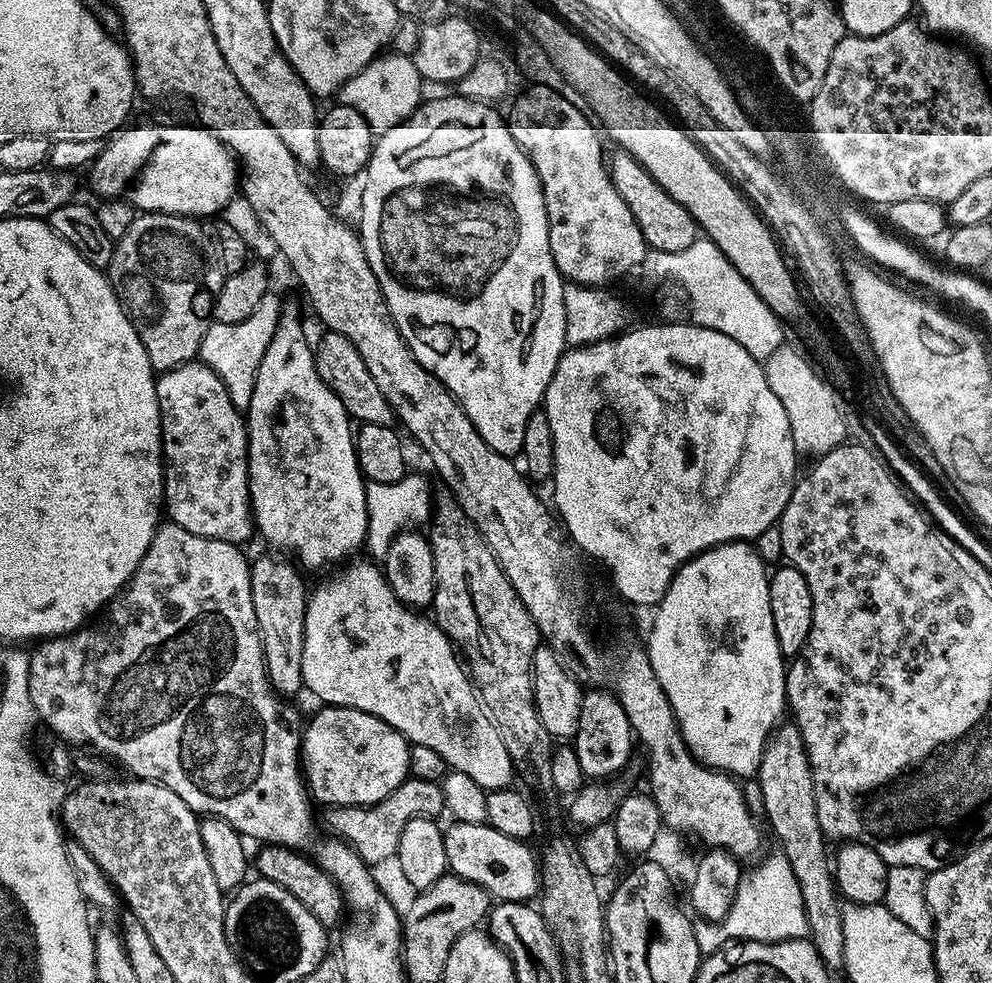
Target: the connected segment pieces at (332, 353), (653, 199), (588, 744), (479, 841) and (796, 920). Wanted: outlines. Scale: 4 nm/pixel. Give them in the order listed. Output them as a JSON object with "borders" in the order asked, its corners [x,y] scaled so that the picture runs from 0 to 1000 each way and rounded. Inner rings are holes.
{"borders":[[[[328,337],[326,341],[327,343],[317,350],[319,375],[325,389],[329,389],[333,397],[337,397],[337,401],[343,406],[356,428],[363,431],[394,432],[397,427],[395,414],[389,409],[385,397],[381,397],[373,376],[369,376],[369,368],[365,368],[365,360],[357,356],[357,348],[353,348],[353,344],[340,338]]],[[[621,153],[618,159],[616,156],[615,174],[619,189],[623,197],[627,197],[627,205],[635,210],[635,216],[639,218],[654,253],[663,256],[682,256],[692,254],[692,250],[702,245],[702,223],[683,205],[679,205],[679,201],[675,201],[675,197],[671,197],[671,193],[667,193],[667,189],[659,185],[657,178],[634,155]]],[[[593,702],[587,707],[587,718],[583,730],[583,743],[579,750],[579,760],[583,767],[583,775],[587,779],[590,790],[601,796],[609,796],[620,785],[625,785],[633,777],[637,769],[639,746],[635,739],[635,730],[631,730],[631,722],[627,714],[616,702]]],[[[489,836],[487,838],[457,837],[448,847],[450,873],[457,891],[473,895],[492,906],[501,917],[532,918],[545,906],[545,880],[535,858],[519,855]],[[501,911],[501,913],[500,913]]],[[[779,865],[767,879],[760,880],[755,887],[753,884],[747,890],[744,907],[740,909],[740,918],[730,936],[703,939],[700,947],[706,967],[710,970],[723,968],[731,958],[763,956],[779,960],[789,956],[811,955],[815,952],[815,938],[808,905],[789,867]]]]}

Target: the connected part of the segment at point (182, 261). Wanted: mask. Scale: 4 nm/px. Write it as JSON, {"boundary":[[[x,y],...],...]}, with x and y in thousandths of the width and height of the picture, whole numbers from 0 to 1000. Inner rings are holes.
{"boundary":[[[147,216],[138,219],[135,230],[131,230],[131,234],[127,234],[127,238],[114,251],[113,261],[107,274],[109,286],[112,287],[114,295],[120,300],[130,323],[133,325],[133,331],[137,334],[139,344],[143,348],[143,352],[147,352],[147,360],[158,379],[170,378],[184,370],[195,369],[201,363],[204,344],[208,340],[208,336],[214,326],[213,308],[209,304],[206,306],[204,302],[198,301],[198,273],[202,273],[206,269],[205,262],[202,261],[202,247],[206,244],[206,232],[202,228],[205,227],[193,220],[176,220],[175,218],[167,218],[166,216]]]}

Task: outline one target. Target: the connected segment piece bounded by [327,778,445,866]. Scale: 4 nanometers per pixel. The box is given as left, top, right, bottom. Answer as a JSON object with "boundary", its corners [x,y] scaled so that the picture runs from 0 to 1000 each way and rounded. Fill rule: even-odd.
{"boundary":[[[412,791],[401,800],[401,804],[394,806],[385,816],[380,818],[348,818],[346,820],[335,820],[330,823],[331,842],[336,851],[342,852],[351,859],[366,875],[373,881],[387,879],[390,875],[394,876],[401,865],[401,857],[405,852],[405,844],[409,844],[409,836],[413,836],[422,830],[432,832],[443,831],[443,826],[449,825],[448,820],[448,803],[438,795],[420,793]]]}

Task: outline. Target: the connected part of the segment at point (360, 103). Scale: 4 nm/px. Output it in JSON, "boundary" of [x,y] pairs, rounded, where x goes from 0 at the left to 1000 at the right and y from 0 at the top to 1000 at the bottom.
{"boundary":[[[384,55],[372,63],[341,95],[342,105],[356,109],[369,122],[375,133],[386,136],[411,121],[425,105],[425,97],[419,89],[425,85],[425,78],[419,70],[414,56]]]}

